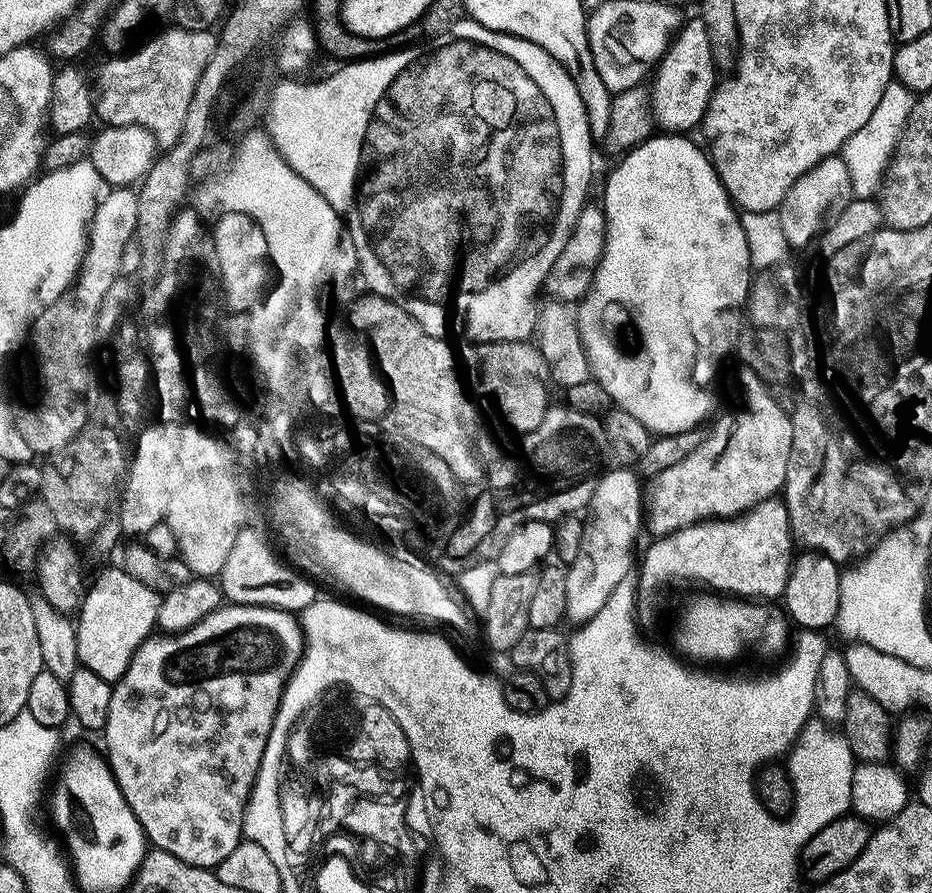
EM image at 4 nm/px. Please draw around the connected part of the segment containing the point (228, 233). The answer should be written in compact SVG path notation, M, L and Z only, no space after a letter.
M235 212L219 217L211 229L214 246L218 250L218 263L222 265L222 278L226 278L226 294L230 294L230 306L241 314L255 312L263 305L274 280L272 255L262 226L245 212Z

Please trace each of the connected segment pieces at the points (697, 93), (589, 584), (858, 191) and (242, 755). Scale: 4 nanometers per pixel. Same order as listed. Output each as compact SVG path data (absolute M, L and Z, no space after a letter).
M694 18L689 24L687 21L673 39L672 47L655 69L651 81L651 111L655 127L668 134L688 134L691 128L699 129L704 123L712 95L716 92L716 73L718 67L714 62L706 26L700 18Z
M614 468L610 471L605 473L603 479L600 480L598 490L595 491L594 498L591 500L587 510L586 510L586 517L584 520L584 536L582 540L582 546L580 550L580 556L578 556L578 560L574 563L572 567L567 569L567 614L565 619L574 626L579 626L585 624L590 620L590 618L594 618L596 614L598 614L599 610L602 610L602 607L606 606L606 602L610 600L611 594L614 594L614 590L618 588L622 579L626 578L626 574L630 571L633 571L634 564L632 564L634 560L634 554L636 554L636 540L640 533L643 531L644 528L644 489L642 490L640 484L642 484L639 475L630 468Z
M892 83L887 88L886 94L874 110L873 117L866 122L858 134L848 140L841 152L841 159L846 162L846 168L850 173L853 197L858 200L875 199L883 187L884 174L888 163L897 146L900 144L901 134L908 124L909 116L913 112L915 95L908 88L898 83Z
M225 606L218 609L214 614L210 614L210 618L206 618L202 622L198 622L198 626L194 626L190 630L186 630L177 636L170 636L167 634L156 634L148 639L138 651L136 656L130 662L130 670L126 670L126 674L114 685L112 690L112 697L110 698L110 722L106 722L102 733L102 739L108 743L108 752L106 751L106 759L108 766L112 770L112 777L118 782L118 786L122 790L122 794L126 798L126 802L130 806L130 810L134 810L134 814L138 818L138 822L144 827L144 835L148 838L148 843L153 849L161 848L166 855L170 856L173 861L181 860L182 863L189 864L192 867L200 867L205 869L216 870L219 869L222 862L226 862L226 858L230 858L230 854L234 854L234 850L238 850L238 846L242 843L244 836L244 810L248 807L248 799L252 797L252 788L256 785L256 776L260 772L262 766L262 758L266 754L266 746L268 739L272 733L272 727L276 721L276 714L280 711L280 702L284 698L285 687L296 672L298 665L301 663L306 647L304 639L304 629L301 621L297 619L291 612L280 612L277 608L246 608L243 606Z

